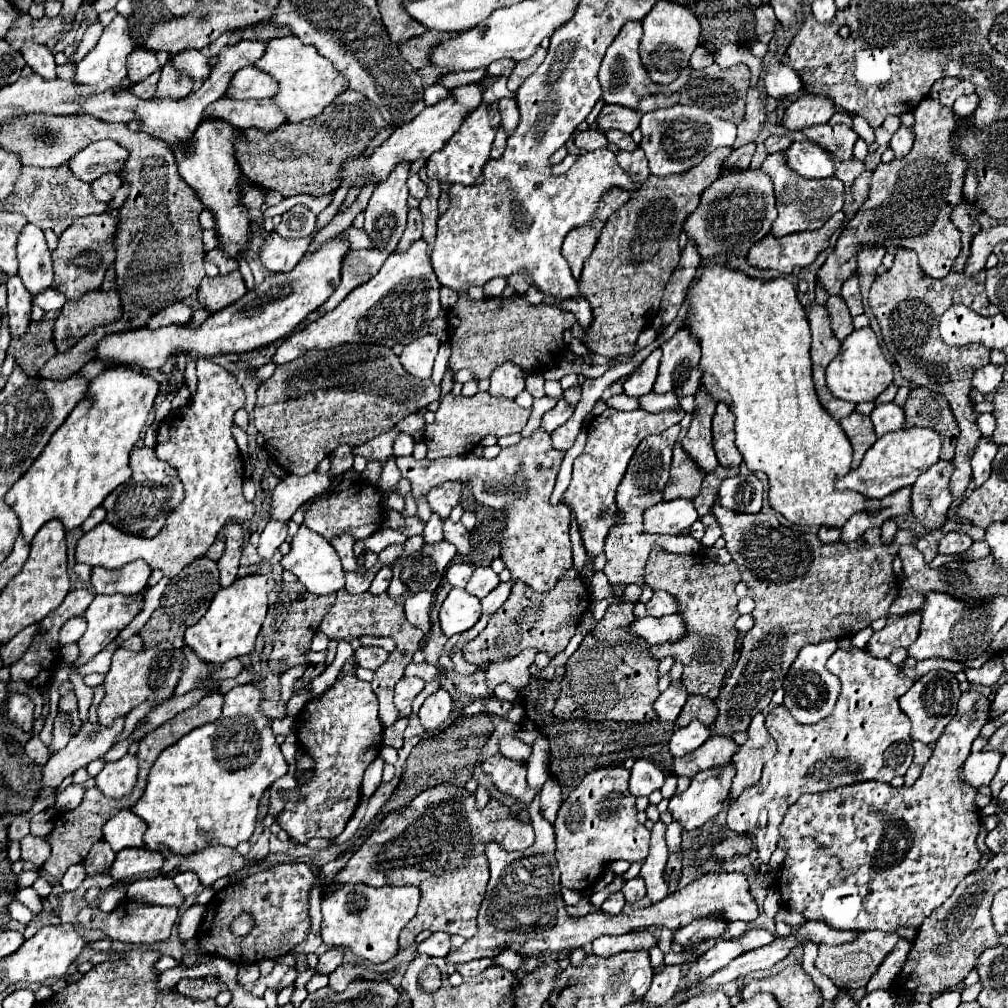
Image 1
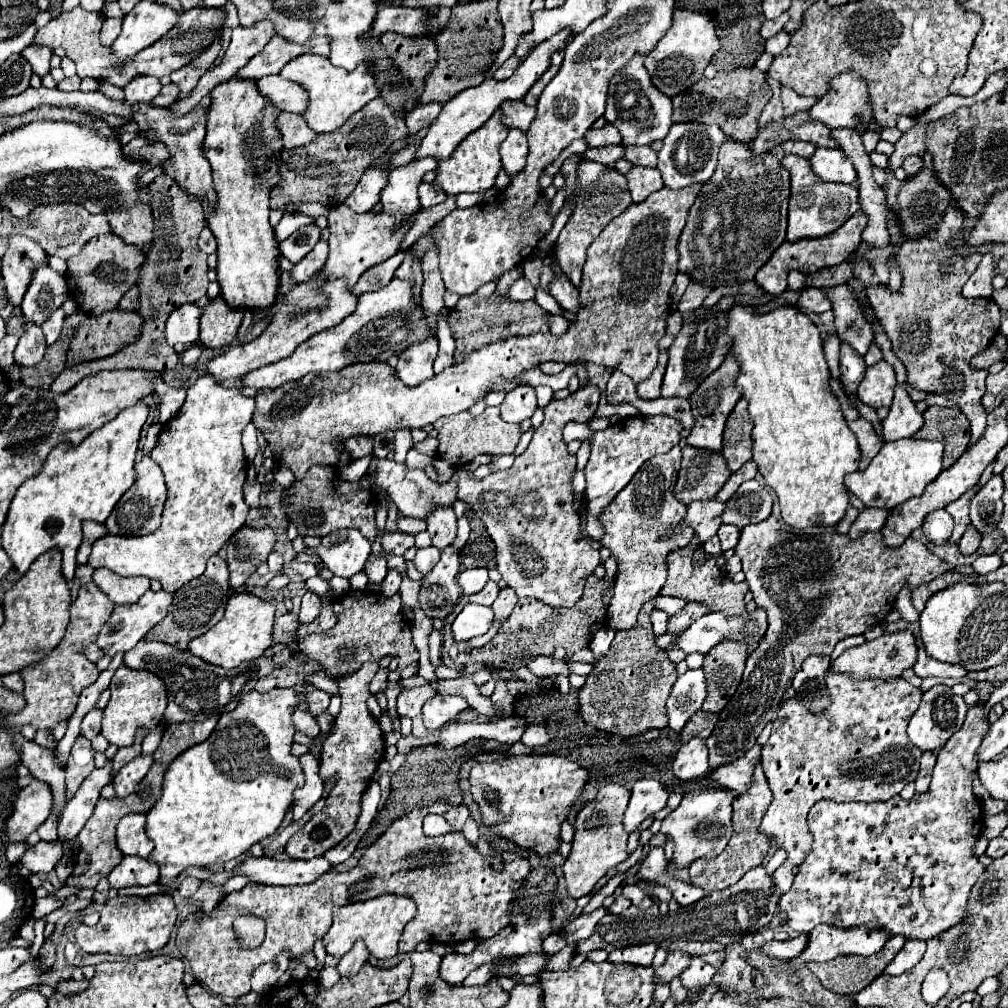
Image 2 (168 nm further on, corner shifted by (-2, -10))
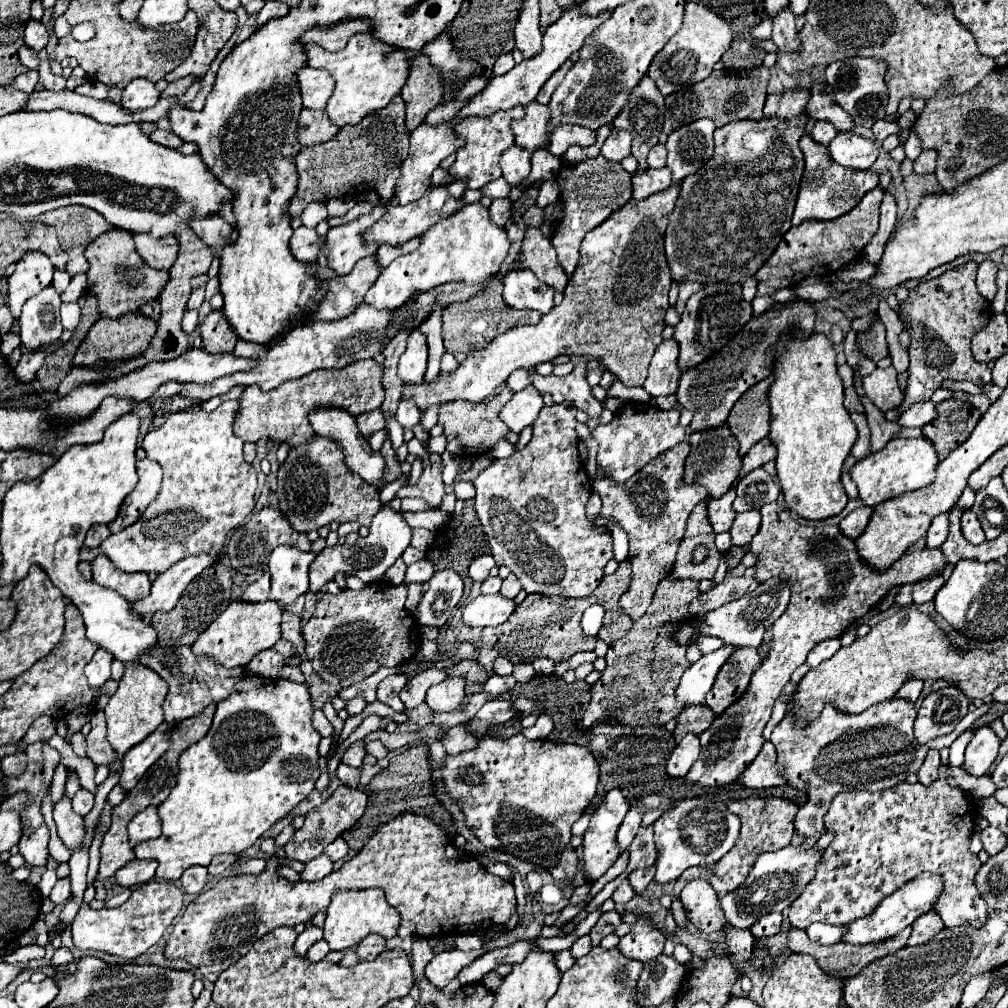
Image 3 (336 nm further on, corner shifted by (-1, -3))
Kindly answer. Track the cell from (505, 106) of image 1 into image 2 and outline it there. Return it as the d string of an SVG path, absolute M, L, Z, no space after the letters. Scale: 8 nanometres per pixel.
M509 129L507 139L501 143L501 161L503 169L509 175L515 175L515 171L521 171L525 167L527 157L527 135L519 129Z

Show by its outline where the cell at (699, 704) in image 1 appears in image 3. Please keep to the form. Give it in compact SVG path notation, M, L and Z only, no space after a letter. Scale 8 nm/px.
M704 704L698 706L688 706L680 712L680 716L676 718L676 728L674 728L674 740L680 742L686 734L702 734L704 730L710 728L710 724L714 722L716 714L706 708Z

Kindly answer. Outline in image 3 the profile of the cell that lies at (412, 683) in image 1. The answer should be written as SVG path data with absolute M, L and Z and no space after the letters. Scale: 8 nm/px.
M426 670L410 678L410 682L402 688L400 700L404 702L406 708L416 708L418 704L424 702L426 690L434 684L440 684L446 678L446 670Z

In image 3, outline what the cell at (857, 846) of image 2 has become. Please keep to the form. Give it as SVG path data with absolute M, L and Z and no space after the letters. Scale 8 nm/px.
M942 764L940 778L930 786L898 782L882 792L856 790L834 798L824 824L826 830L836 832L836 838L824 850L812 884L790 906L790 924L794 928L806 930L812 922L850 924L874 912L880 900L926 870L944 878L946 890L934 910L940 912L946 928L978 928L986 922L986 902L974 886L980 860L970 852L976 810L966 792L948 784L946 768Z

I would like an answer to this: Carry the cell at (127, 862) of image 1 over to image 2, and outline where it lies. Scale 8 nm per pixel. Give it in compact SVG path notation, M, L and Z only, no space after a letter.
M123 857L121 863L107 877L113 889L149 885L149 883L157 883L157 879L159 879L159 867L155 867L155 863L143 857Z

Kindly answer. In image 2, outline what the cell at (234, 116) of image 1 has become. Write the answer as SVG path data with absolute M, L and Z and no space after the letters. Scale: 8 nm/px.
M279 113L277 115L277 129L283 137L283 149L299 147L303 143L309 143L317 133L303 123L303 117L297 113Z

